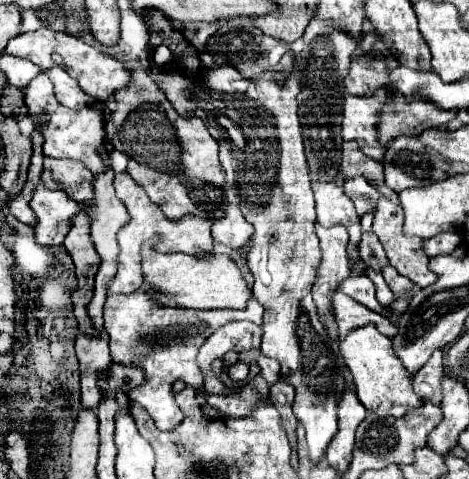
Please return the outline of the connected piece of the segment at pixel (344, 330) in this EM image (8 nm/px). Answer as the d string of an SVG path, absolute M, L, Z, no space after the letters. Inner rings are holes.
M341 291L335 293L333 317L335 317L337 327L339 327L339 339L345 337L353 327L361 327L361 325L365 325L365 323L373 323L379 331L387 333L389 337L393 337L393 335L397 333L397 325L389 323L383 315L367 309L365 305L353 301L351 297L343 295Z

